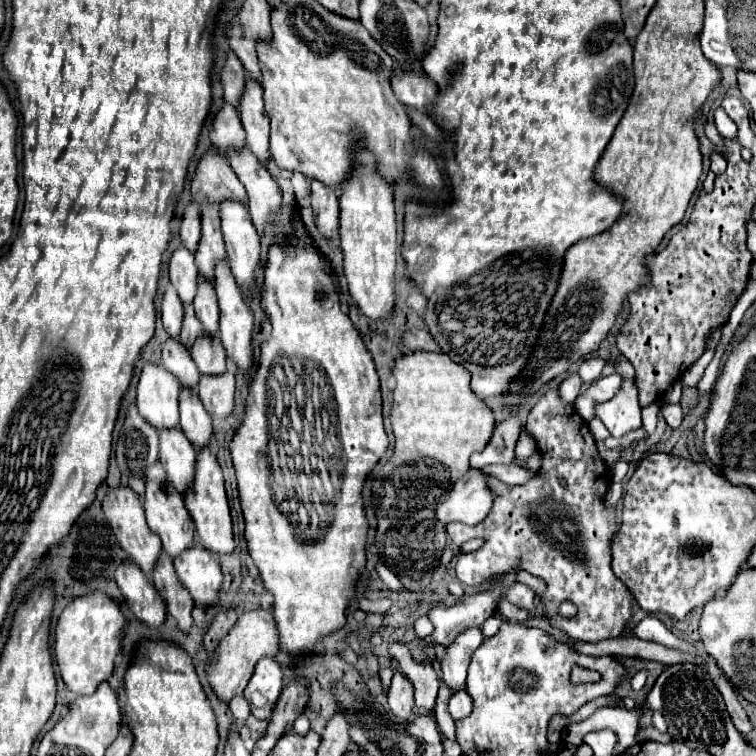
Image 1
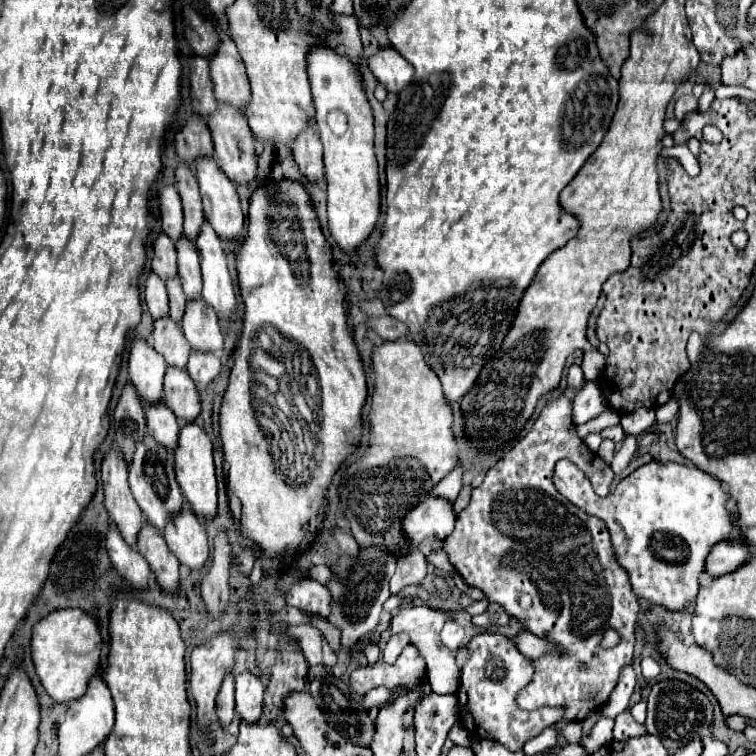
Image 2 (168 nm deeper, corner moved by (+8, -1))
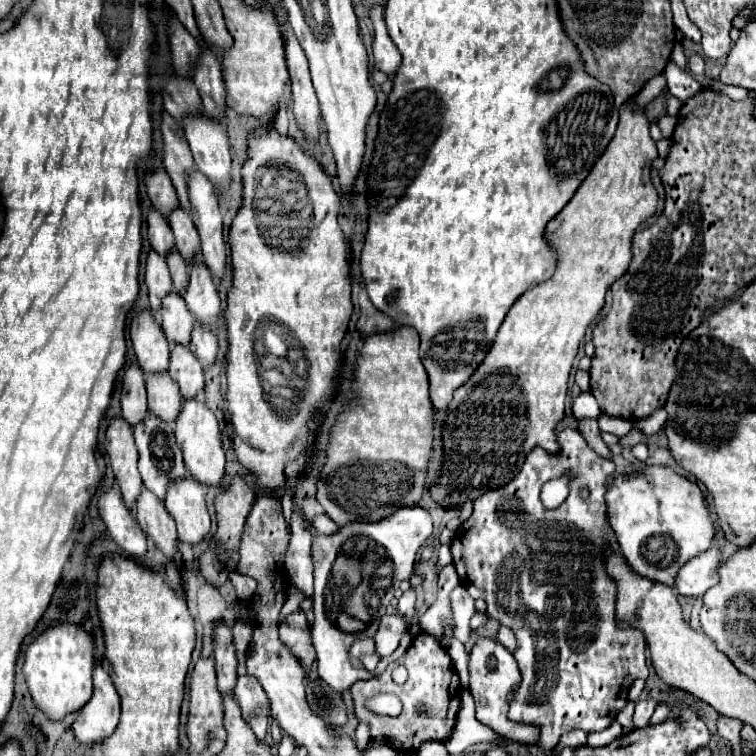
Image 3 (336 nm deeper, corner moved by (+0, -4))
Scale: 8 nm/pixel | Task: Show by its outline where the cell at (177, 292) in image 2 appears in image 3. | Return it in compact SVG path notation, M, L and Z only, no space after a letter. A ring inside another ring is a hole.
M172 249L168 255L166 255L166 263L170 267L170 275L172 275L172 283L174 283L174 289L184 295L186 287L188 287L188 277L190 277L190 271L188 271L188 263L178 255L176 249Z

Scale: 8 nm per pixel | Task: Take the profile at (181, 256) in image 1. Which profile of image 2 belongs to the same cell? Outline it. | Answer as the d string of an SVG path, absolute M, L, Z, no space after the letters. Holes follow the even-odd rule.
M162 234L154 242L154 258L152 258L152 270L162 278L170 280L178 276L178 258L176 258L176 244Z

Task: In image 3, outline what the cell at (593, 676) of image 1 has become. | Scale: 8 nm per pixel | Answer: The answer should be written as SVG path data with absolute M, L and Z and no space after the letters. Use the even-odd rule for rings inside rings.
M564 429L558 433L558 443L560 443L560 453L558 455L548 455L544 449L536 447L528 453L524 465L522 465L522 471L516 475L516 479L512 483L508 483L504 489L496 489L496 491L488 491L484 493L478 501L474 501L474 513L468 521L464 521L460 525L460 529L456 531L454 535L454 541L452 541L452 557L454 557L454 565L456 565L456 571L458 571L458 577L464 579L464 587L468 589L468 593L478 599L482 597L488 605L486 613L488 617L496 619L498 623L506 625L512 629L512 633L516 635L516 641L518 641L518 647L514 651L514 659L520 667L520 675L522 675L522 681L520 685L516 687L514 691L514 699L510 703L510 711L508 711L508 719L510 721L516 721L516 723L526 723L526 725L536 725L540 727L540 737L538 737L538 747L542 747L546 753L550 753L560 735L566 733L566 731L572 731L572 729L582 729L586 733L594 733L594 731L602 731L606 729L614 719L616 715L620 713L620 709L626 705L626 695L628 695L628 689L630 685L636 681L636 679L646 679L648 677L648 667L646 667L646 657L644 657L644 651L646 651L646 643L644 643L644 637L640 635L638 629L620 629L616 625L616 619L614 619L614 603L616 603L616 585L614 581L606 575L604 571L604 559L602 559L602 549L604 545L608 543L608 525L606 525L606 501L604 501L604 495L606 495L606 485L608 485L608 479L612 479L614 475L614 463L604 459L602 455L598 455L594 449L590 449L584 441L584 437L576 431L576 429ZM564 473L570 473L572 475L572 481L570 481L570 495L568 499L558 507L558 509L552 509L552 511L546 511L540 503L540 489L546 481L550 479L556 479L556 477L562 477ZM582 487L588 487L590 495L586 499L580 497L580 491Z

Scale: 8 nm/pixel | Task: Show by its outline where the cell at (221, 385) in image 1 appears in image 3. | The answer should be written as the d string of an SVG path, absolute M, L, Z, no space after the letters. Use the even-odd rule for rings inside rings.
M194 323L190 351L198 357L202 367L212 365L216 359L216 353L218 353L218 341L216 341L214 331L206 331L206 327L198 327L198 323Z

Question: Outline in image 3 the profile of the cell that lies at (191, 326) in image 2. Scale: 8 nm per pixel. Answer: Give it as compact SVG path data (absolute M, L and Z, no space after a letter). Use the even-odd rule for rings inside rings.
M196 251L194 263L192 263L192 273L190 273L190 283L188 283L184 299L186 299L188 309L196 317L196 321L200 321L208 327L214 327L222 309L220 309L220 299L218 299L214 279L212 279L200 251Z

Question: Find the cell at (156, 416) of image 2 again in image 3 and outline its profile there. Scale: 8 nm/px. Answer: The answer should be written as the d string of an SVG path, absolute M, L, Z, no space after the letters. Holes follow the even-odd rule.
M162 371L162 375L146 375L146 393L148 409L164 421L174 423L182 405L178 383L174 383L166 371Z

